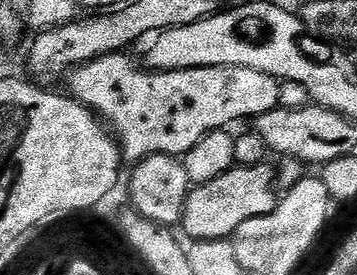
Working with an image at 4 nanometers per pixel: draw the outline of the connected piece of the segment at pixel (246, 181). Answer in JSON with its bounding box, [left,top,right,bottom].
[181,163,280,241]

